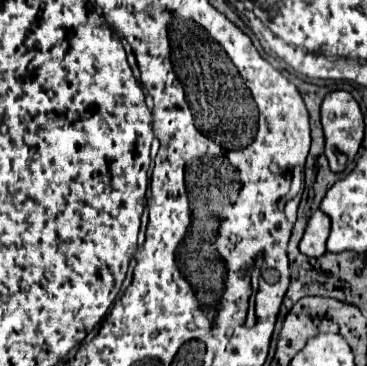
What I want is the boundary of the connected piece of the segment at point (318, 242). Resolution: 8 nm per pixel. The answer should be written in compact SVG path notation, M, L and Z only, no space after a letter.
M316 210L310 216L306 232L304 232L302 240L300 240L300 252L310 256L310 258L318 258L318 256L326 254L328 234L330 234L330 218L322 210Z

